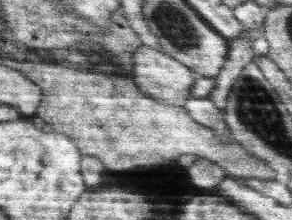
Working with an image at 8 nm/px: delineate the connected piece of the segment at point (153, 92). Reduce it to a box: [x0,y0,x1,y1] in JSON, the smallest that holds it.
[133,44,197,106]

